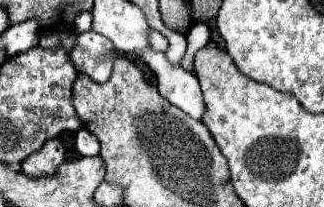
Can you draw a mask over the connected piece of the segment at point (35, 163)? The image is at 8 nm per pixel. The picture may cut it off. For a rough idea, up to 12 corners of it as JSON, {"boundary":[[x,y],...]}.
{"boundary":[[57,138],[23,160],[21,172],[31,178],[53,176],[65,162]]}

